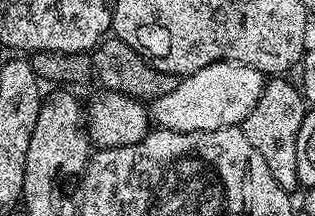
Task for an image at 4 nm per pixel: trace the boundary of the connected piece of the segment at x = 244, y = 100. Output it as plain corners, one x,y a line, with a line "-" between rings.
213,62
208,68
200,68
200,72
185,75
168,96
153,99
148,109
151,119
164,130
192,132
241,127
248,112
256,108
263,85
264,75
256,68
239,62

